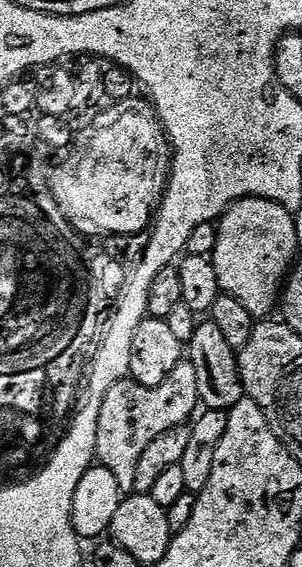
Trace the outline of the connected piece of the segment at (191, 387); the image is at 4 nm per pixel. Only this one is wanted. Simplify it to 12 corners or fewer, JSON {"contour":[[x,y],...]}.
{"contour":[[179,362],[156,386],[113,383],[95,415],[95,457],[134,491],[137,460],[200,406]]}

